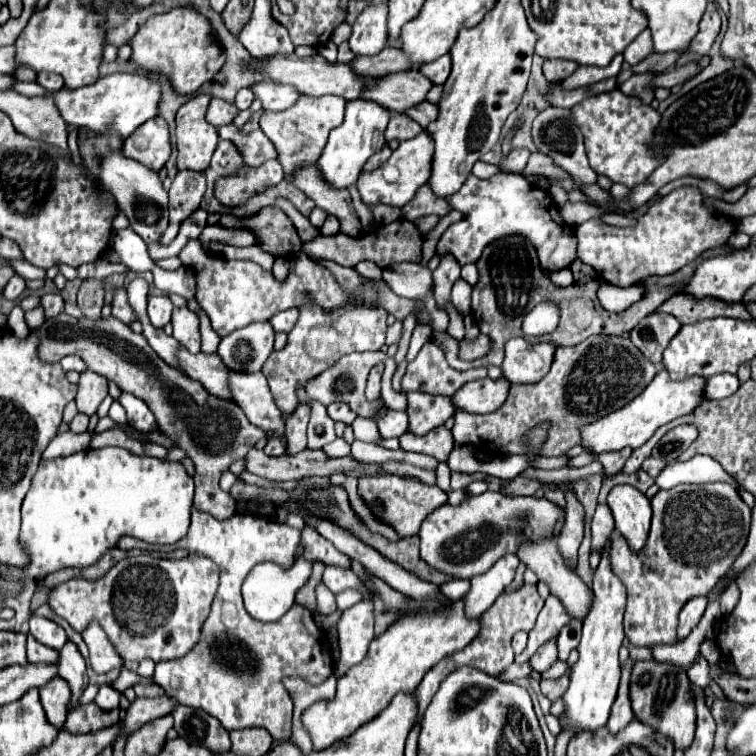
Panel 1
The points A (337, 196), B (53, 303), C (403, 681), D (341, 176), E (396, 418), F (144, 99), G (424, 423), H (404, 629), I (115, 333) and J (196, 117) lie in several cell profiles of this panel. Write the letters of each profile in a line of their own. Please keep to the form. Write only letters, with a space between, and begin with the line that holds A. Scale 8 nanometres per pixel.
A
B
C H
D
E
F
G
I
J

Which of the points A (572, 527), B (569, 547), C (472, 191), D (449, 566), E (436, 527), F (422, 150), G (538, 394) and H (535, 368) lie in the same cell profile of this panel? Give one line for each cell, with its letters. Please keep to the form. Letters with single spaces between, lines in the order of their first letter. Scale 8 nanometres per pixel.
A B
C
D E
F
G
H

